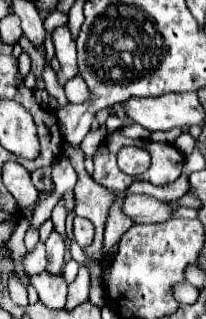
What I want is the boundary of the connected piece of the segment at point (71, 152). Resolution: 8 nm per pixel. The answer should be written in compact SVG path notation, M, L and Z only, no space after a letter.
M68 146L66 156L70 158L74 170L78 172L78 184L74 188L74 196L76 196L76 210L74 212L76 212L76 216L88 218L96 226L96 238L84 252L86 252L86 256L96 258L96 254L100 254L100 250L102 250L106 210L112 206L112 202L116 198L108 188L102 188L102 186L94 184L94 180L86 174L84 166L80 164L80 162L84 162L84 152L82 150L76 150L76 148Z

